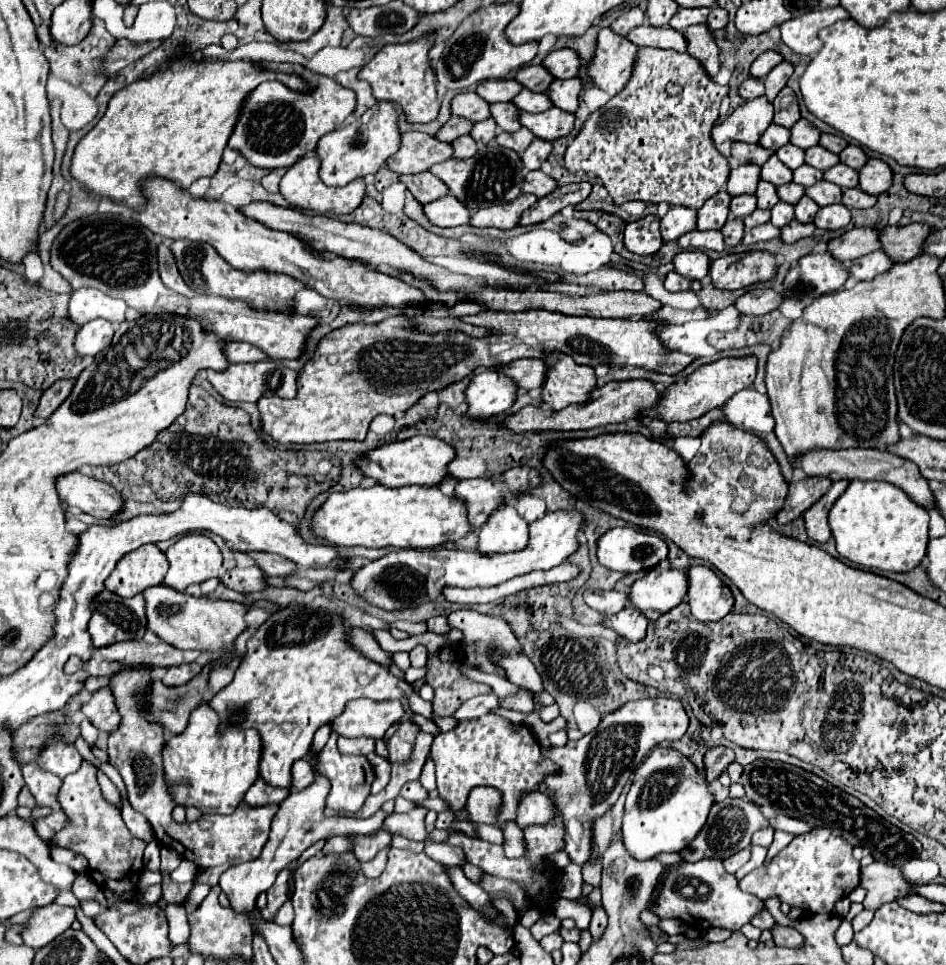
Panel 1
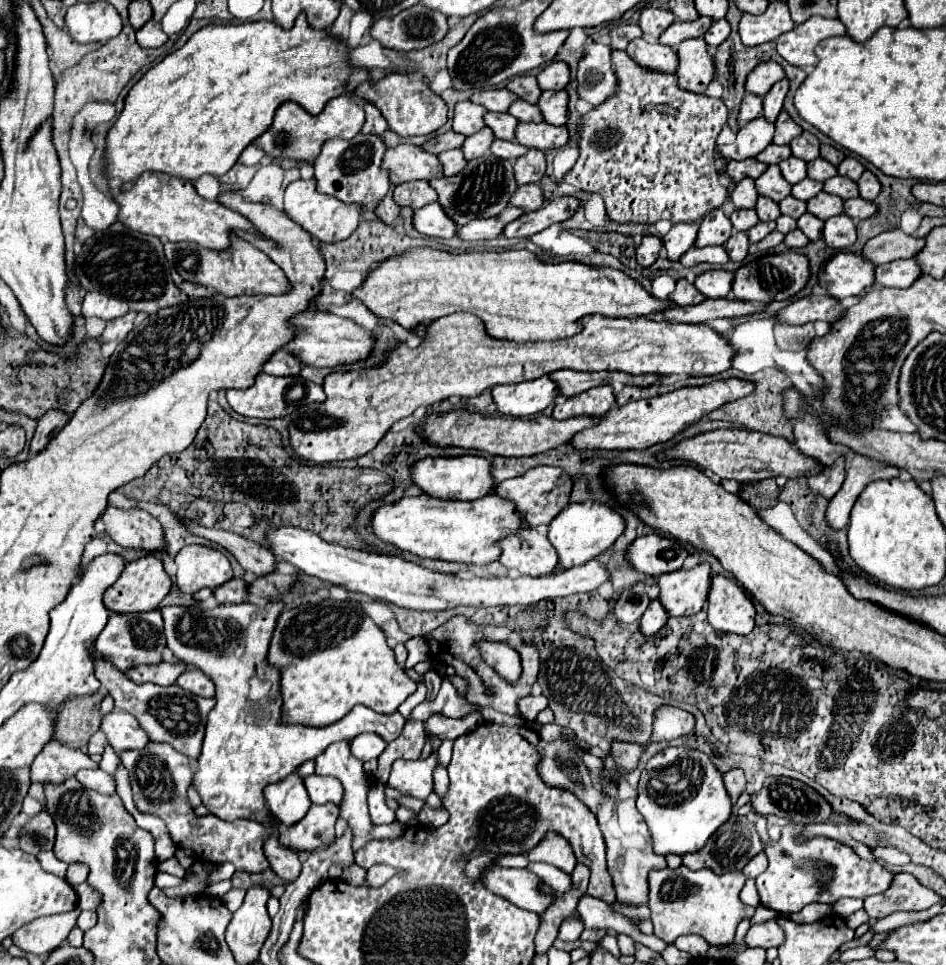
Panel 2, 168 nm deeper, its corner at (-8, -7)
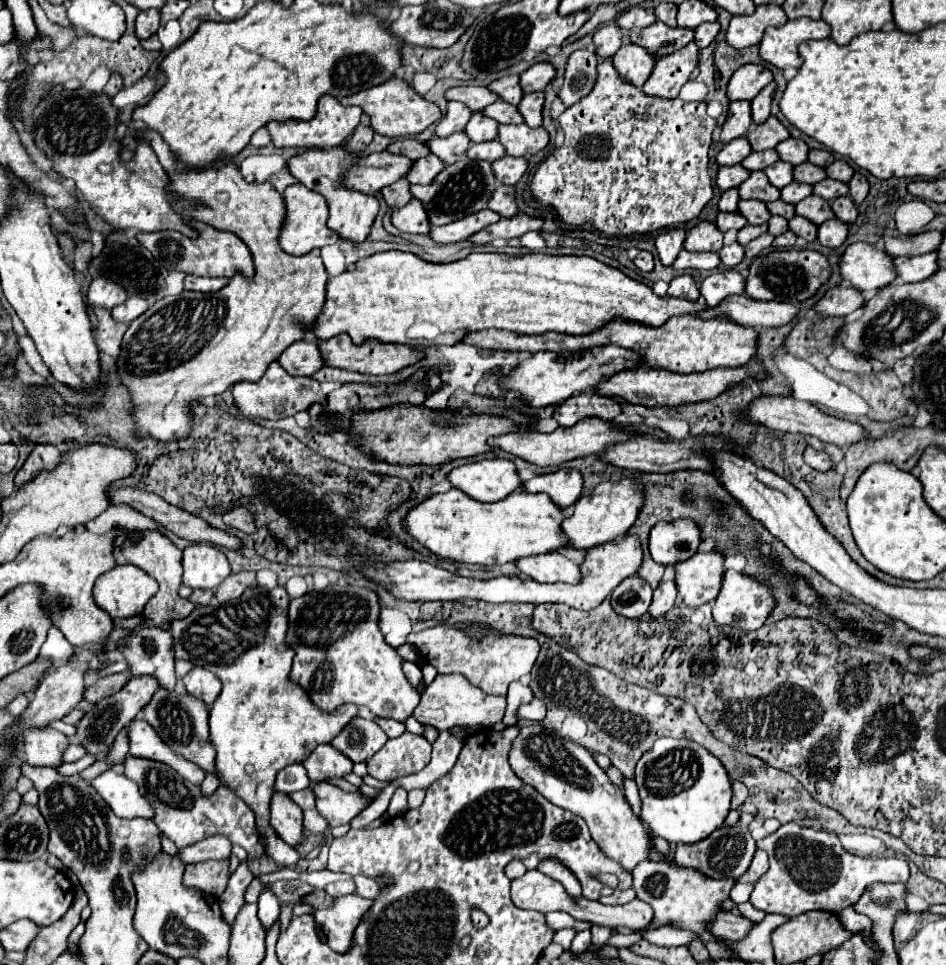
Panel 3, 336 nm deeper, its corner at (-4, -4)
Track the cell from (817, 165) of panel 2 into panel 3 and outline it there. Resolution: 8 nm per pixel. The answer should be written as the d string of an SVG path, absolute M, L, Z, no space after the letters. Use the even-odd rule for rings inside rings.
M808 161L802 163L802 165L796 165L792 175L794 175L794 181L798 181L798 183L808 183L808 185L814 185L814 183L826 179L824 169L816 167L816 165L810 165Z

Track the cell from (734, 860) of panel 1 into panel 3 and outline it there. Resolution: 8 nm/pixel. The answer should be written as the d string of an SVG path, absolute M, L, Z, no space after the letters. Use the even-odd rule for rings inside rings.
M758 849L754 859L752 859L752 865L750 865L748 873L744 873L740 877L740 883L752 883L754 885L766 871L768 871L768 855L762 849Z

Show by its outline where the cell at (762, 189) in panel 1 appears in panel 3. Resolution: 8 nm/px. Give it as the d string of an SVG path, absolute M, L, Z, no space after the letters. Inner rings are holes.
M750 199L750 201L740 201L738 213L750 223L750 225L762 225L770 219L770 213L762 201Z

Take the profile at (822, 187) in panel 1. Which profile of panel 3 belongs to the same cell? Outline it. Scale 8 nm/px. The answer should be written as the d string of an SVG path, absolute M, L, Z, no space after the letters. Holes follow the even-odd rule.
M810 195L810 197L802 199L802 201L796 205L796 215L800 215L800 217L812 221L814 225L822 225L824 221L828 221L828 219L834 217L834 213L832 213L828 201L820 199L820 197L816 197L816 195Z

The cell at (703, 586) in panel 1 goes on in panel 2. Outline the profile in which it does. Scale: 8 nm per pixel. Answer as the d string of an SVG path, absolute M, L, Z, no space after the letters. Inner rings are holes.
M714 576L708 592L708 622L720 632L748 634L754 628L756 608L746 592L730 578Z

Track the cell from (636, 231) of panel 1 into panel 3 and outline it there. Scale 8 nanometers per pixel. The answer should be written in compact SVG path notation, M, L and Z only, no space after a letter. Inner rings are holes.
M640 251L638 253L638 257L634 259L634 265L640 269L640 271L652 271L654 269L654 259L652 259L652 255L648 253L648 251Z

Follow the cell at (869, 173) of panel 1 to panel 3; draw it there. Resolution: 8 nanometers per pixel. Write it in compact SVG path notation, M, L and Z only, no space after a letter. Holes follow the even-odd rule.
M856 173L856 175L850 179L848 187L850 187L850 193L848 193L848 195L852 197L852 201L854 201L856 205L860 205L860 203L866 199L866 195L868 195L868 181L866 181L866 177L860 175L860 173Z

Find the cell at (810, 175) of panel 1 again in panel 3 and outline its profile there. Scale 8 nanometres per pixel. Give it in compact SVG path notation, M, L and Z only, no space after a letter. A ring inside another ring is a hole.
M792 181L790 185L786 185L780 191L780 199L784 203L792 203L792 205L796 205L798 201L802 201L808 195L812 195L812 185L804 185L804 183L796 183L796 181Z

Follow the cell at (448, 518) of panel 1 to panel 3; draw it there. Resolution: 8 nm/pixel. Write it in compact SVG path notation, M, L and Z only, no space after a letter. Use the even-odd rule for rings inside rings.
M450 489L448 493L436 493L422 501L418 507L414 507L406 517L406 529L416 541L420 541L424 547L428 547L434 555L442 559L476 565L504 565L516 561L516 557L552 553L568 547L568 539L564 537L562 531L562 521L564 521L562 511L558 509L558 505L552 503L552 499L546 493L532 495L526 491L518 491L508 495L504 501L480 503L468 497L466 493L460 493L460 489Z

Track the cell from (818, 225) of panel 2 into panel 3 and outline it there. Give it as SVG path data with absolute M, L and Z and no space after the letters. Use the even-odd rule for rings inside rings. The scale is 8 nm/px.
M796 215L794 219L790 219L790 231L794 231L798 237L804 237L806 241L814 241L818 227L812 221Z

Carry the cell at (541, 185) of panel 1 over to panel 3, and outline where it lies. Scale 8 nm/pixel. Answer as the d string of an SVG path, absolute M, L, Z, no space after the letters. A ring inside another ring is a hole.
M500 185L496 189L496 193L492 193L490 201L488 201L488 209L498 213L500 217L512 217L518 213L516 203L514 203L514 187L510 185Z

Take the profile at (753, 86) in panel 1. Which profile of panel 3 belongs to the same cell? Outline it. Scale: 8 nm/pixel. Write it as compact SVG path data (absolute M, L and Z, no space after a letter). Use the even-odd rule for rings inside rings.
M734 101L730 103L726 123L722 125L720 141L730 143L736 137L744 137L744 133L750 129L752 117L750 117L750 103L748 101Z

